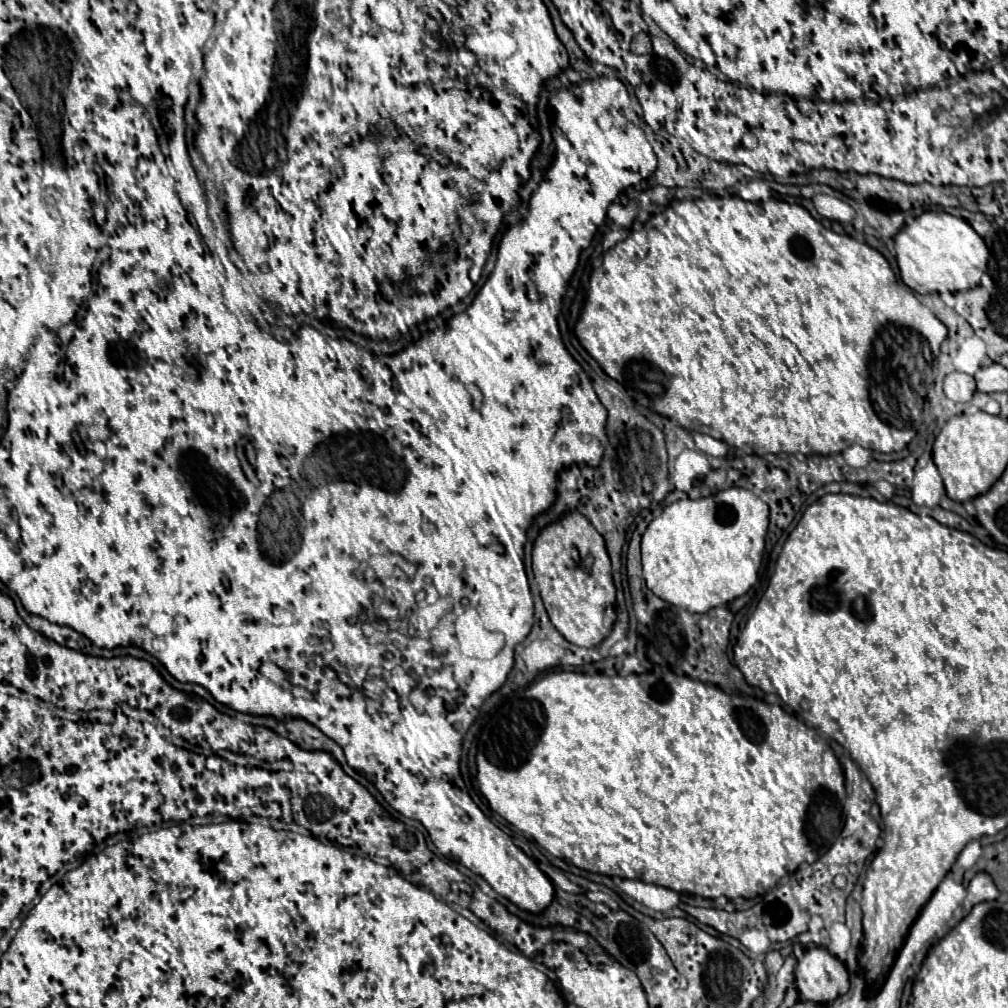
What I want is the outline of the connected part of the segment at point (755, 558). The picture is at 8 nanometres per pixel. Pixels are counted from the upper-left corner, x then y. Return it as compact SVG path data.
M730 487L712 497L682 499L668 505L642 533L642 577L648 589L670 605L682 607L690 613L708 613L714 607L728 605L728 601L742 597L756 583L766 531L768 505L748 489Z

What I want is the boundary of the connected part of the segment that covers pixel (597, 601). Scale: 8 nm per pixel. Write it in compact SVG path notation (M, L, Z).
M580 513L548 525L532 549L532 571L552 625L572 645L598 647L612 631L616 589L610 579L610 557L602 535Z

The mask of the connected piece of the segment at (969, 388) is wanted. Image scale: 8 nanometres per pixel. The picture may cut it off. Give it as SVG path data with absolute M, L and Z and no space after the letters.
M956 371L944 379L944 395L952 401L970 401L974 393L976 393L974 377L966 373Z

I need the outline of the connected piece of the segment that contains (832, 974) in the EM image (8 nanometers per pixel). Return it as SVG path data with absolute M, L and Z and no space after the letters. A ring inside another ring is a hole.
M808 949L794 969L798 991L814 1003L832 1003L850 989L850 975L826 949Z

